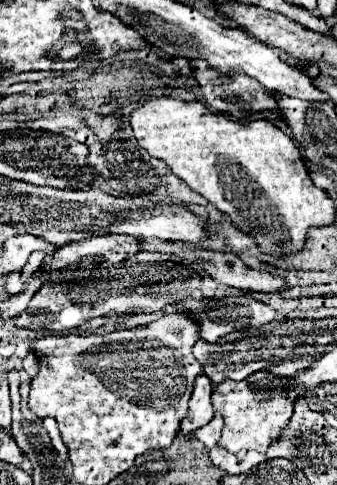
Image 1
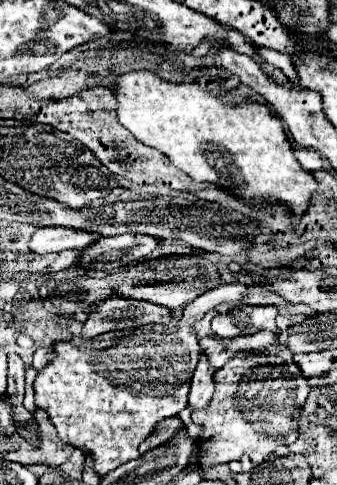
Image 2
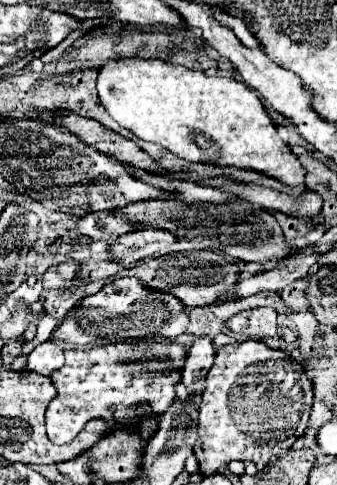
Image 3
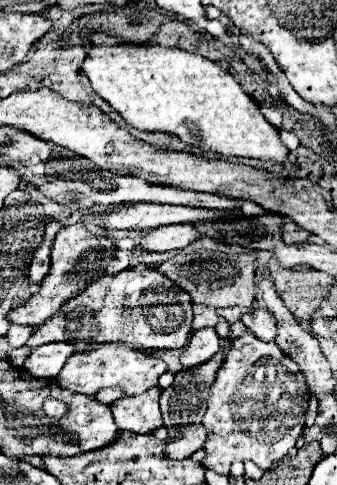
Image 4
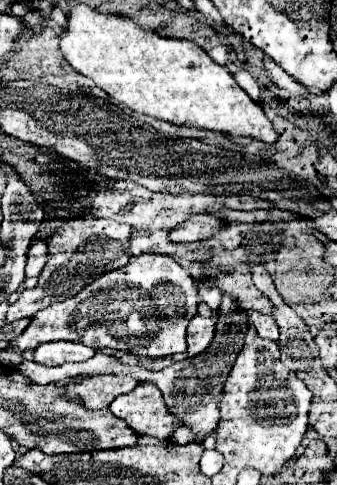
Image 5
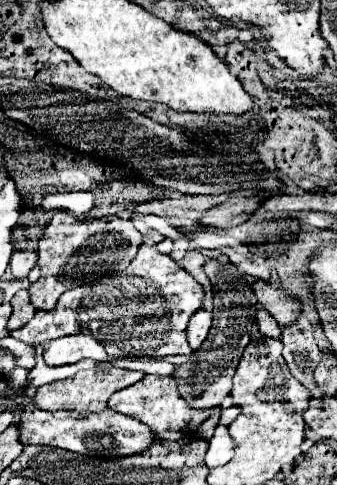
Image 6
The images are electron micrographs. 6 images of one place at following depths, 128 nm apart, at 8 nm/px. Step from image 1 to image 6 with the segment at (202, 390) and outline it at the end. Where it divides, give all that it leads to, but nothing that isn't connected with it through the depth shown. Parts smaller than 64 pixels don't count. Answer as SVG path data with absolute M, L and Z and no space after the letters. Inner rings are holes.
M198 310L192 316L192 320L188 322L188 344L192 350L198 350L200 344L206 340L210 324L212 324L212 314L206 310Z

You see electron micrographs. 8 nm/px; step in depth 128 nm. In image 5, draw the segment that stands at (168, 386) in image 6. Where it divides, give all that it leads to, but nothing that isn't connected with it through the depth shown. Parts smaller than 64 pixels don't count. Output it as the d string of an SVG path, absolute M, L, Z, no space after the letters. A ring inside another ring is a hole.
M138 384L130 394L118 396L110 410L122 418L134 432L148 434L158 440L170 438L172 430L180 426L168 408L164 408L164 398L156 384Z

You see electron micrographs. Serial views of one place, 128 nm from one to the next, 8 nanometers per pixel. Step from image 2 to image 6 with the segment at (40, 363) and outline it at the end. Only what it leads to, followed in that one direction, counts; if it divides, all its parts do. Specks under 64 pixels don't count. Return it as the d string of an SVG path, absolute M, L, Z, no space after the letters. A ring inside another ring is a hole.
M64 336L60 340L50 340L44 346L44 362L48 366L64 366L76 364L80 360L108 360L102 344L90 336Z

